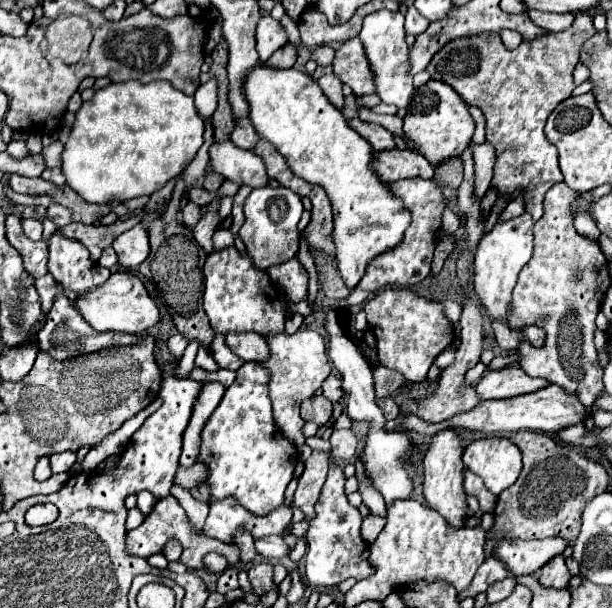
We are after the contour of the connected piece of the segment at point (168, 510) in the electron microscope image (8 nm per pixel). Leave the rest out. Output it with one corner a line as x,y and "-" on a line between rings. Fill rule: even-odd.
172,496
160,498
160,500
154,504
152,512
150,512
144,520
146,520
146,524
142,522
142,526
138,526
138,528
134,528
134,530
128,532
128,550
130,550
130,554
134,554
134,556
148,558
148,556
152,556
152,554
158,554
158,552
164,550
164,546
166,546
166,542
168,542
170,538
176,538
176,540
182,544
182,548
184,548
184,564
186,564
186,568
190,568
190,570
206,570
202,558
204,558
204,554
208,554
208,552
218,552
218,554
224,554
228,562
238,562
238,546
226,544
226,542
218,542
218,540
214,540
214,538
206,538
204,532
196,532
194,526
192,526
192,522
188,520
188,516
186,516
186,512
184,512
184,508
182,508
180,502
178,502
176,498
172,498

